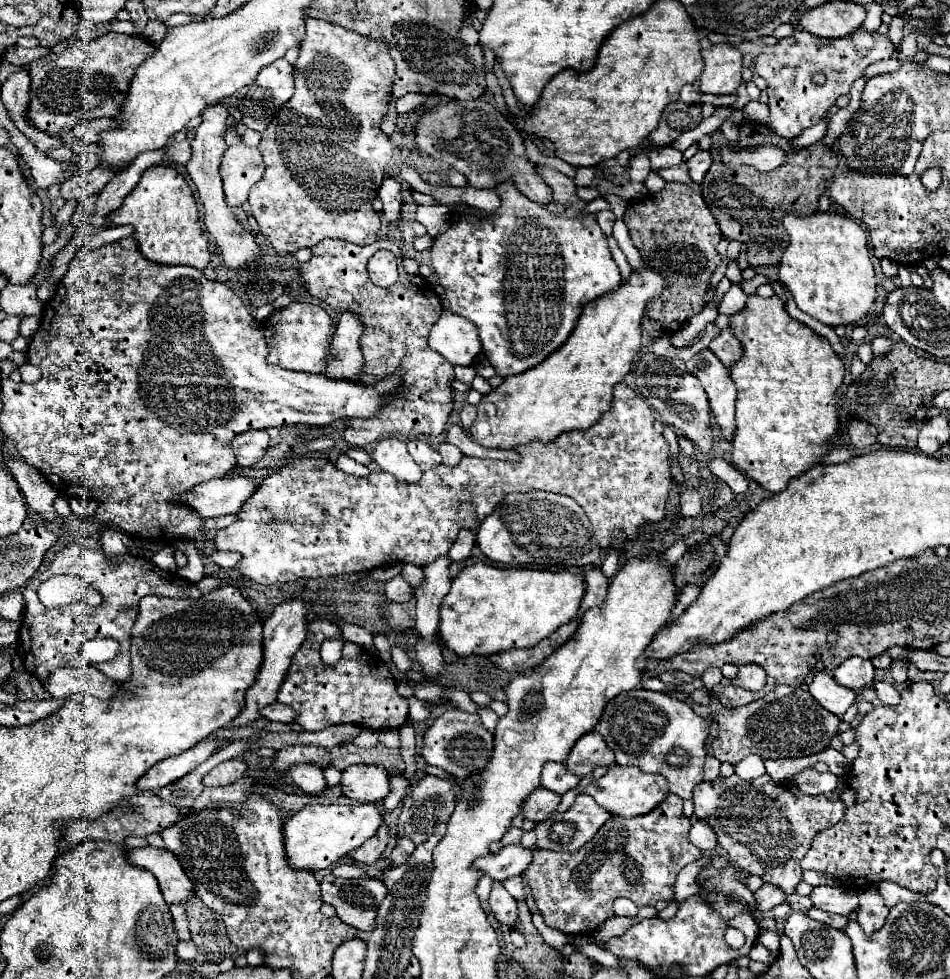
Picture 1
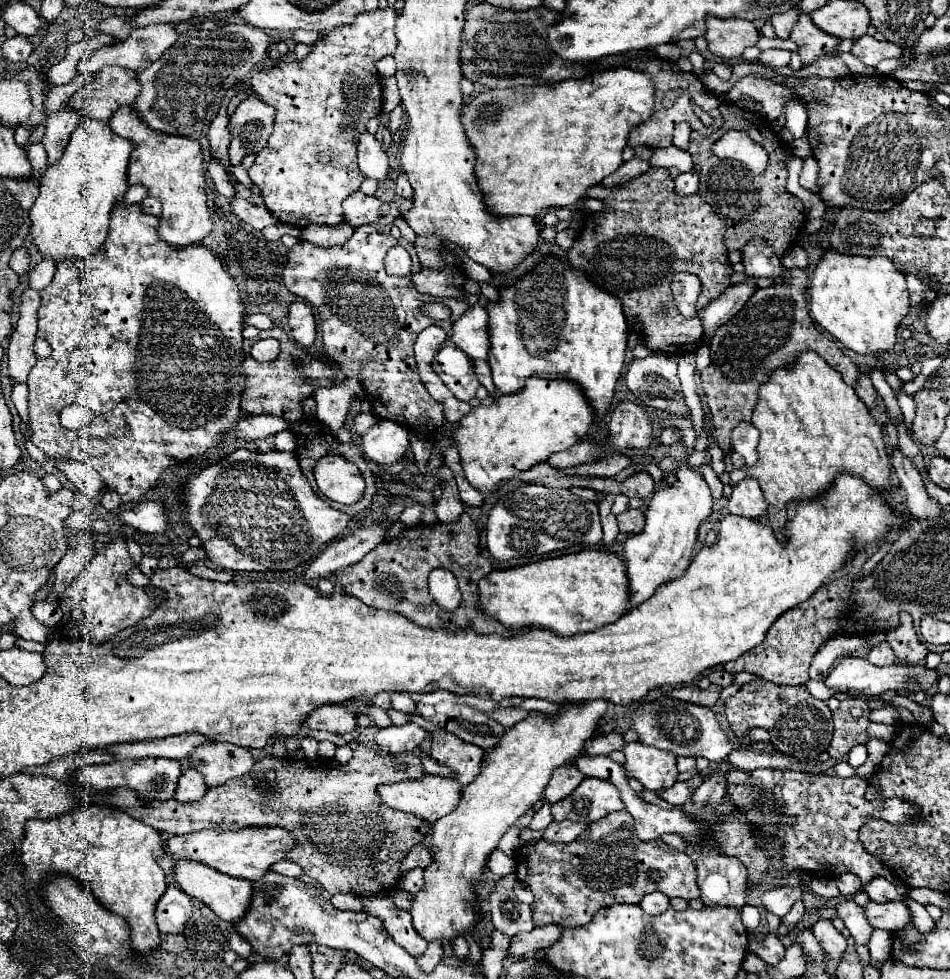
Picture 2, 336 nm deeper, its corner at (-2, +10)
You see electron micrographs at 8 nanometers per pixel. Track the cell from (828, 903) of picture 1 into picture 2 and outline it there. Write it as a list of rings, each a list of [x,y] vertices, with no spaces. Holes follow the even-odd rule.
[[[868,901],[868,905],[864,909],[866,909],[866,917],[874,929],[886,929],[886,931],[896,933],[912,921],[912,913],[904,901],[896,901],[896,903]]]

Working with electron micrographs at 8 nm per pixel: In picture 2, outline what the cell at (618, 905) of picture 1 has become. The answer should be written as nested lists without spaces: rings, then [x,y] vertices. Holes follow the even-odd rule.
[[[654,891],[654,893],[646,895],[646,899],[642,899],[640,907],[650,915],[660,915],[666,909],[670,909],[670,899],[666,895],[662,895],[660,891]]]

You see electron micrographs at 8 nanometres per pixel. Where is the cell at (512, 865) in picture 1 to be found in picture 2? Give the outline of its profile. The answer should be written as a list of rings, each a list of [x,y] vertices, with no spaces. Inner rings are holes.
[[[560,821],[550,823],[544,831],[544,839],[550,843],[570,843],[574,841],[582,831],[586,831],[590,823],[574,823],[574,821]]]

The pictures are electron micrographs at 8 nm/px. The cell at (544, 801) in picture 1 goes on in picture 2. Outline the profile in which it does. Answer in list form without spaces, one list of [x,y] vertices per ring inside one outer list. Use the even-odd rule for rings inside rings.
[[[566,763],[562,767],[556,767],[550,783],[546,785],[544,799],[548,803],[562,801],[564,797],[568,797],[582,783],[582,779],[584,779],[584,775],[572,763]]]

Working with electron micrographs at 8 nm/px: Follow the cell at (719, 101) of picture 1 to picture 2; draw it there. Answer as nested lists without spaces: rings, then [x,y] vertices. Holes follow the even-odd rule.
[[[768,49],[762,51],[758,58],[762,65],[770,66],[774,69],[788,66],[790,59],[790,52],[782,49]]]

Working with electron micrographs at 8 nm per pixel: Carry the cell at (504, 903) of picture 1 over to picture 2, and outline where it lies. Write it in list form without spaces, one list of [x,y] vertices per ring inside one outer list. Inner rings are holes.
[[[514,875],[498,879],[496,885],[494,885],[494,891],[490,895],[492,925],[508,937],[514,937],[522,931],[532,931],[534,929],[532,909],[528,905],[520,903],[512,893],[514,881],[516,881]]]

